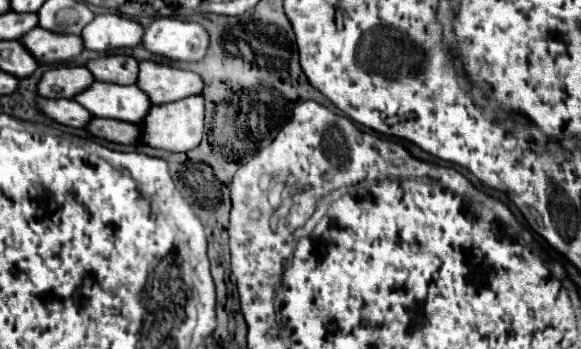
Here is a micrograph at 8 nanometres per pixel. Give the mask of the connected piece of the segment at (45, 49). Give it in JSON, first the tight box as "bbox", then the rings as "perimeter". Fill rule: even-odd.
{"bbox":[18,27,82,63],"perimeter":[[[40,27],[30,29],[18,39],[24,49],[40,63],[64,63],[82,53],[82,41],[76,35],[50,35],[50,31],[42,31]]]}

